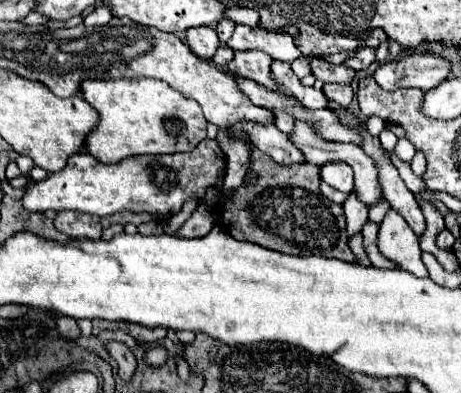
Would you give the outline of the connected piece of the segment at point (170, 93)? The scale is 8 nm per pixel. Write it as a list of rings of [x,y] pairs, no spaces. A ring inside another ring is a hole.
[[[91,79],[79,85],[79,97],[83,97],[99,115],[97,127],[85,139],[85,151],[103,163],[117,163],[131,155],[157,155],[157,153],[181,153],[193,151],[207,133],[207,121],[193,99],[183,97],[179,91],[159,79]]]

